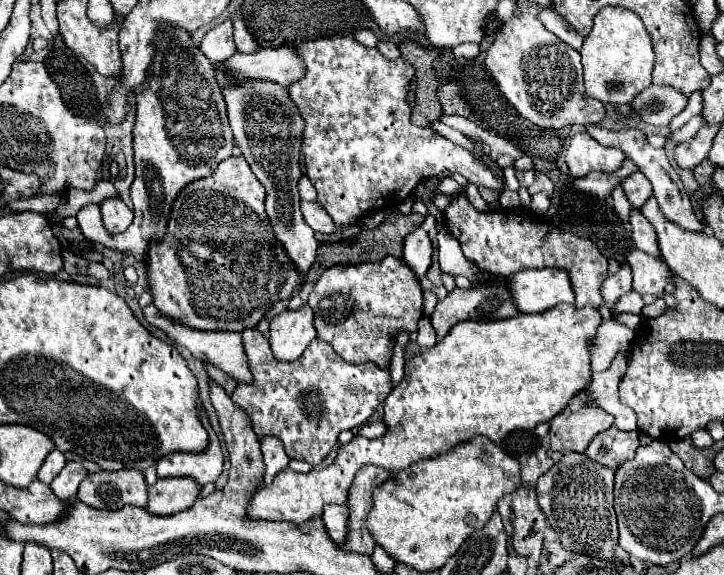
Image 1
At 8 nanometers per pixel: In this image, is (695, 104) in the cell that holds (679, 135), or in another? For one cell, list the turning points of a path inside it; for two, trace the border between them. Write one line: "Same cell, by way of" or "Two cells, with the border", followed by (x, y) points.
Two cells, with the border (672, 132), (679, 130), (692, 117), (701, 114)

